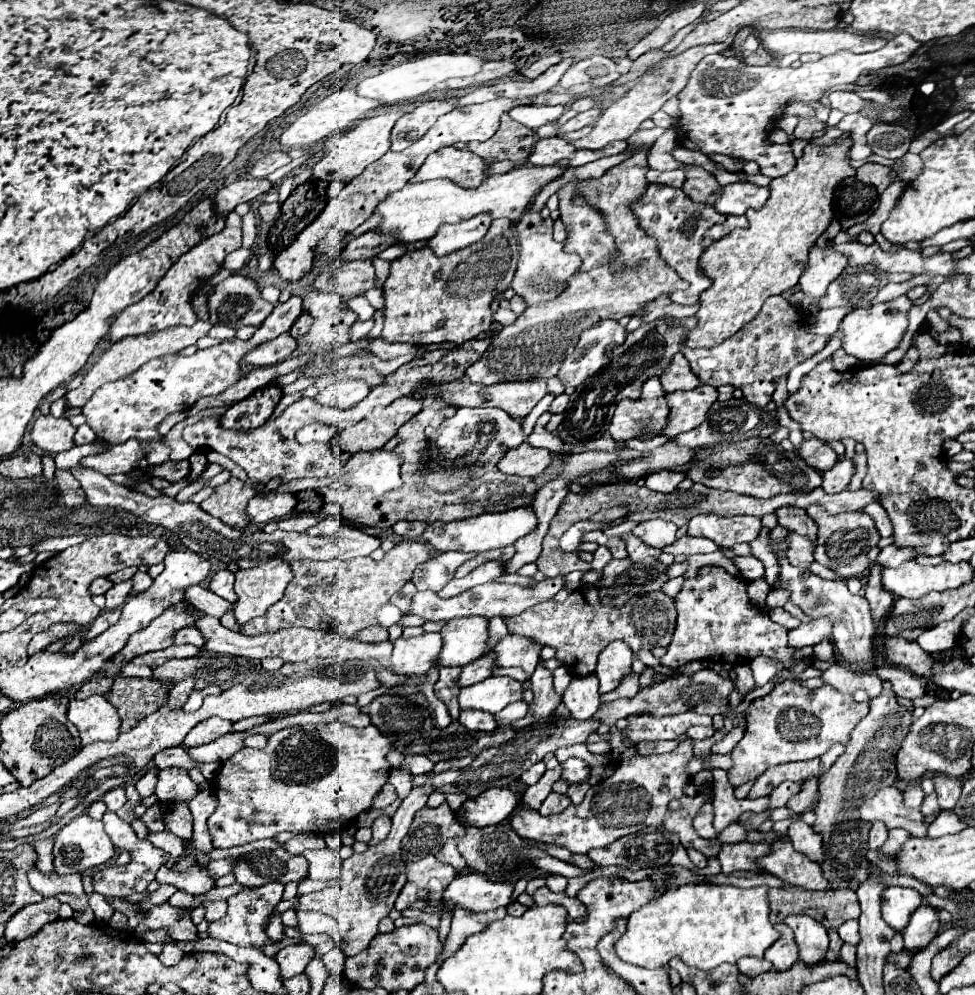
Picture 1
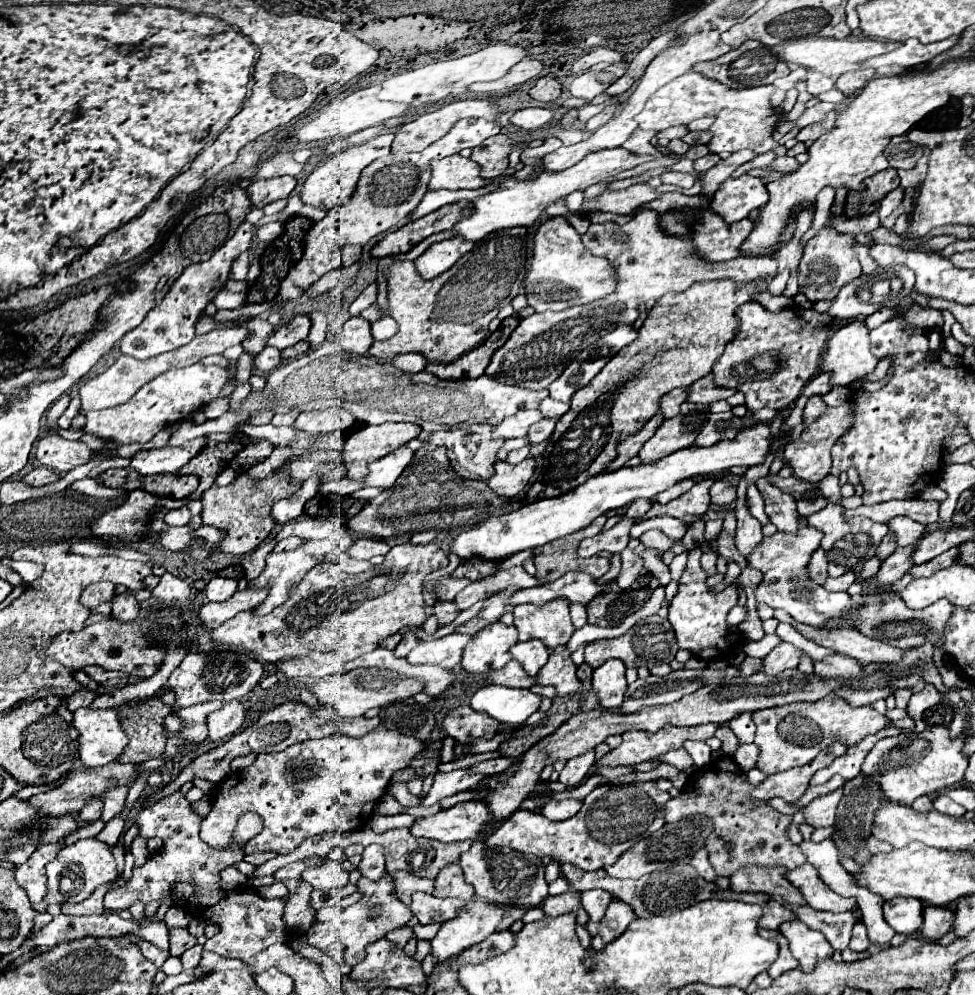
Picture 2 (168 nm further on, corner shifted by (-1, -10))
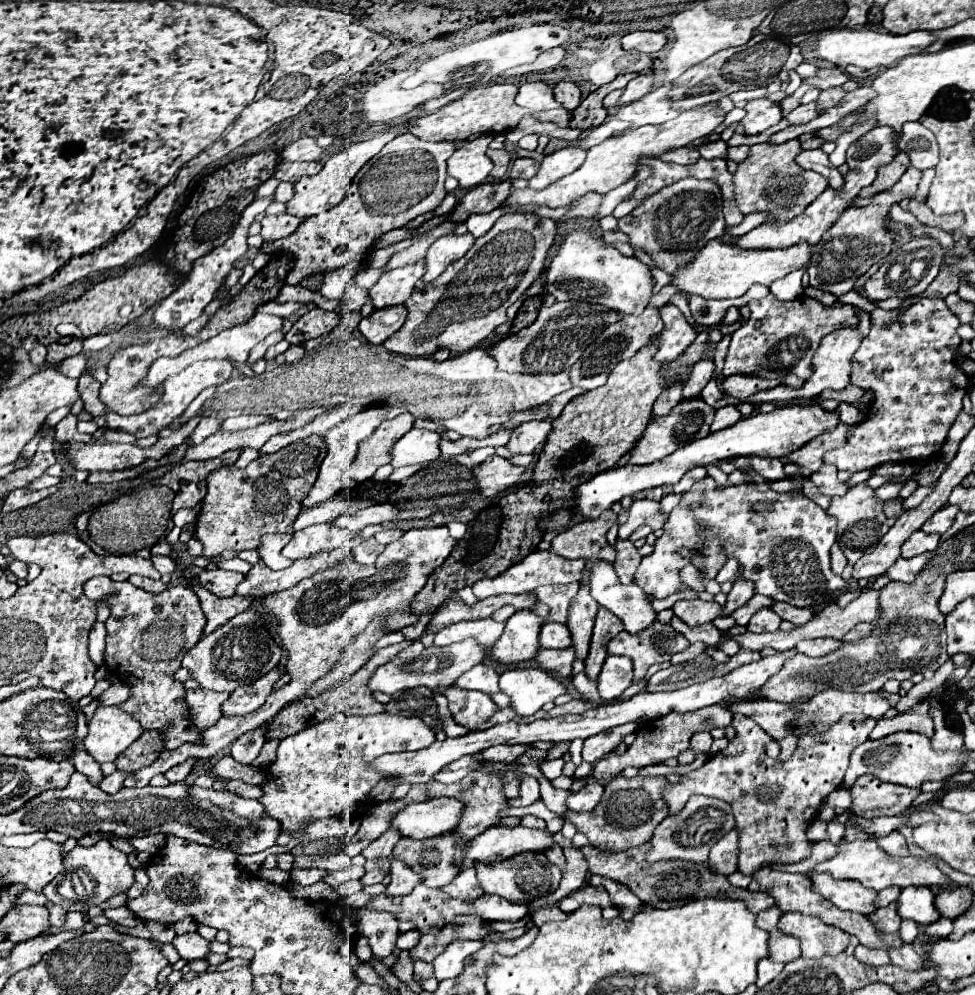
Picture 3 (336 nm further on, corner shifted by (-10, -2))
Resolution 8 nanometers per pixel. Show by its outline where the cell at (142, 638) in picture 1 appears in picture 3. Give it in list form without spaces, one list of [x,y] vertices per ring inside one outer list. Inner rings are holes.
[[[349,547],[323,551],[319,555],[313,555],[311,559],[299,559],[291,567],[281,571],[271,571],[265,565],[259,565],[259,555],[255,551],[241,551],[241,559],[251,563],[249,575],[239,583],[237,593],[239,595],[271,595],[289,587],[295,587],[301,579],[315,575],[317,571],[323,571],[331,565],[339,565],[345,559],[353,559],[353,551]]]

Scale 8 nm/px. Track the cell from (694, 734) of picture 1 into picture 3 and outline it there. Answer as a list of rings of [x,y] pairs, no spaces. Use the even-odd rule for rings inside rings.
[[[701,731],[701,733],[695,733],[689,741],[689,749],[695,751],[695,753],[709,753],[711,749],[711,743],[713,743],[713,737],[709,731]]]

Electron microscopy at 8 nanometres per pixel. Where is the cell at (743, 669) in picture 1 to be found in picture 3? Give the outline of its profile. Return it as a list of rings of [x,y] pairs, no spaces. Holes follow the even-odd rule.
[[[735,715],[733,727],[737,735],[729,741],[725,751],[715,753],[703,767],[685,773],[679,783],[669,785],[667,791],[663,791],[669,815],[677,815],[691,795],[723,799],[733,807],[739,829],[741,873],[753,875],[763,861],[799,863],[811,853],[811,843],[805,835],[807,829],[817,819],[823,799],[841,787],[845,769],[849,765],[849,755],[859,743],[869,739],[871,729],[875,727],[875,719],[867,719],[867,715],[843,715],[843,719],[839,719],[835,727],[823,731],[819,739],[805,735],[787,761],[767,757],[765,745],[771,739],[749,717]],[[749,737],[753,739],[749,741]],[[771,841],[777,841],[779,849],[771,849]]]

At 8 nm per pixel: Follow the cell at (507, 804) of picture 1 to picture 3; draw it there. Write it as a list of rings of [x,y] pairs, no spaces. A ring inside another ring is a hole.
[[[429,799],[399,809],[391,819],[391,827],[397,829],[401,837],[429,839],[451,833],[457,827],[461,813],[463,803],[457,799]]]

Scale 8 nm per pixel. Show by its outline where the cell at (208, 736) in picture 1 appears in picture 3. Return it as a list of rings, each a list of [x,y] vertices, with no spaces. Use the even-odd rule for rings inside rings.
[[[283,665],[275,667],[275,671],[269,671],[267,675],[259,677],[255,683],[249,683],[249,685],[243,685],[239,689],[235,689],[231,693],[231,697],[223,703],[223,715],[231,717],[231,715],[245,715],[245,713],[251,713],[255,709],[259,709],[267,695],[273,691],[273,685],[281,679],[281,675],[285,675],[287,669]]]

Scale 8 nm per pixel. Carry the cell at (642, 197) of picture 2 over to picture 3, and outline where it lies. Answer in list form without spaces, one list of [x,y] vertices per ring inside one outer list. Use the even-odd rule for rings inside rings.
[[[599,193],[583,195],[583,199],[571,203],[571,211],[565,213],[559,221],[565,223],[565,221],[577,219],[577,217],[595,217],[595,213],[597,213],[597,209],[599,209],[599,205],[601,205],[601,199],[603,199],[603,195],[599,195]]]

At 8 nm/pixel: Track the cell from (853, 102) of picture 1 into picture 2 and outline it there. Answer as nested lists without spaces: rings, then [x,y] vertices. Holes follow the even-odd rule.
[[[818,103],[818,105],[806,109],[802,113],[802,117],[796,121],[796,125],[802,129],[802,127],[806,127],[810,123],[822,123],[826,119],[826,115],[830,111],[836,111],[836,109],[838,109],[838,105],[834,105],[834,103]]]

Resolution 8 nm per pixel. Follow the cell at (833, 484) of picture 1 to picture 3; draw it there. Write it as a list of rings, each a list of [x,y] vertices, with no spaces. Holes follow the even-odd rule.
[[[823,465],[817,473],[813,473],[809,477],[813,481],[813,485],[819,487],[819,491],[823,495],[829,495],[829,497],[835,497],[835,495],[845,495],[847,493],[847,485],[843,485],[839,479],[837,479],[837,467],[835,465]]]

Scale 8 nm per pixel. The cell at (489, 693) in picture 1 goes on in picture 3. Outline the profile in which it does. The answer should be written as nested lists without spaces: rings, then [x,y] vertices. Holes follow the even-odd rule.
[[[539,667],[509,669],[499,677],[499,687],[511,697],[511,707],[521,715],[529,717],[537,713],[545,703],[555,701],[567,693],[563,681]]]

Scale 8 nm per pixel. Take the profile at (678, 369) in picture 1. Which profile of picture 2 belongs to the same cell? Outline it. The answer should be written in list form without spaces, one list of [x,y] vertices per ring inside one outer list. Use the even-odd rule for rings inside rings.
[[[708,373],[706,377],[698,379],[696,383],[692,383],[688,387],[688,401],[694,401],[694,403],[714,403],[714,401],[720,401],[720,399],[726,399],[734,393],[734,389],[724,389],[724,387],[716,387],[714,381],[712,381],[712,373]]]

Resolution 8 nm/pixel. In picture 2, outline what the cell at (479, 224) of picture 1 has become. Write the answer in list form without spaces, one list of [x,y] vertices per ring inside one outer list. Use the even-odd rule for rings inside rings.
[[[462,237],[458,239],[446,239],[446,241],[440,241],[440,243],[434,243],[430,245],[424,255],[420,255],[414,263],[416,263],[416,269],[418,273],[424,277],[424,279],[432,279],[440,273],[444,273],[446,269],[450,269],[464,253],[472,251],[474,243],[470,241],[464,241]]]

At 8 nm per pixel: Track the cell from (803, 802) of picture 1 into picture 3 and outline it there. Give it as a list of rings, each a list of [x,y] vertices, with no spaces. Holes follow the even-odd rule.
[[[863,775],[851,787],[853,815],[861,817],[883,817],[901,815],[917,799],[921,789],[911,789],[895,783],[875,779],[875,775]]]

